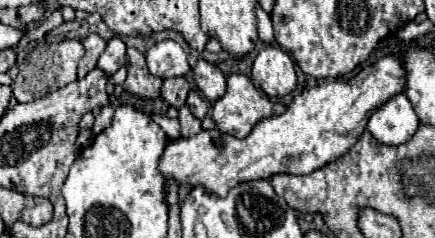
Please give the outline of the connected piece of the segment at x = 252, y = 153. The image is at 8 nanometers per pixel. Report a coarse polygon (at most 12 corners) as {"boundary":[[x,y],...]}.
{"boundary":[[394,54],[322,82],[242,140],[168,142],[158,170],[220,198],[242,182],[312,174],[404,92]]}

